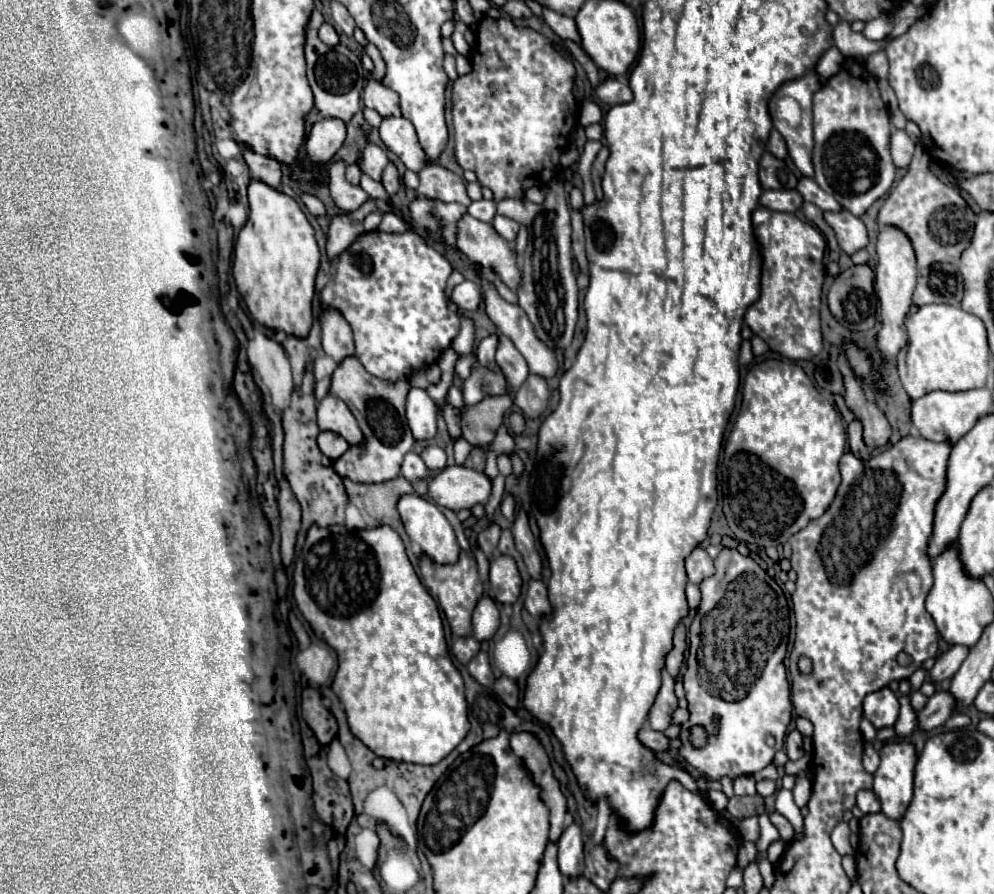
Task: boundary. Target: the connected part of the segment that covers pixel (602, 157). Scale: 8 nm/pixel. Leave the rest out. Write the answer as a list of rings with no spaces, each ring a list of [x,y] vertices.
[[[603,147],[595,161],[593,161],[593,167],[591,167],[591,181],[593,181],[593,187],[595,187],[595,195],[597,199],[603,199],[603,189],[601,189],[601,177],[603,177],[603,171],[605,171],[605,161],[609,157],[609,147]]]

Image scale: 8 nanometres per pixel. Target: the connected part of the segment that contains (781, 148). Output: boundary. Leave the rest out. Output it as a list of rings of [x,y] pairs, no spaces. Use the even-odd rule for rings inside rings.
[[[771,131],[771,137],[769,137],[769,143],[767,143],[767,149],[779,157],[779,159],[785,159],[787,157],[787,145],[785,145],[785,139],[779,135],[779,131]]]

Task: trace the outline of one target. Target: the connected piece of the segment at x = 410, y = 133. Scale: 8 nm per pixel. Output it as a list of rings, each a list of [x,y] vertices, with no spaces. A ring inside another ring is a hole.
[[[385,117],[379,127],[379,137],[383,145],[405,163],[407,169],[419,171],[427,163],[427,157],[419,147],[415,129],[405,117]]]

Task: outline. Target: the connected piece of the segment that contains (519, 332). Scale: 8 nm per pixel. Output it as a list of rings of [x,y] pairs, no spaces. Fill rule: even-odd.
[[[481,277],[481,291],[483,291],[485,311],[487,311],[489,319],[497,325],[499,333],[507,335],[507,337],[513,341],[513,345],[515,345],[515,347],[519,349],[519,353],[525,357],[525,361],[527,361],[527,365],[529,365],[529,371],[531,371],[531,373],[537,373],[537,375],[541,375],[541,377],[551,377],[551,375],[555,375],[555,371],[557,371],[555,353],[553,353],[549,347],[545,347],[545,345],[537,339],[537,335],[535,335],[535,331],[533,331],[533,325],[531,325],[531,321],[527,319],[527,313],[525,313],[519,305],[507,303],[507,301],[497,293],[495,285],[493,285],[491,281],[483,279],[483,277]]]

